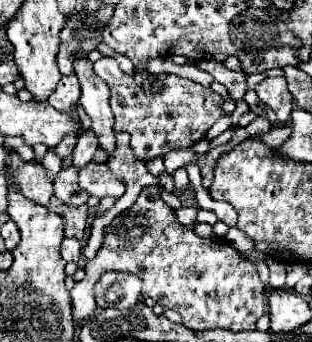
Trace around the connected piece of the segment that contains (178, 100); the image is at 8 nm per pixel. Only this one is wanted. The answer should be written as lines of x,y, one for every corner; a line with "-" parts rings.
101,58
93,64
93,70
111,90
111,108
115,114
113,130
131,134
131,150
143,162
157,156
163,158
171,150
189,148
193,142
201,140
223,114
223,98
193,80
169,74
161,82
161,90
143,90
141,86
135,86
133,76
121,72
113,58

